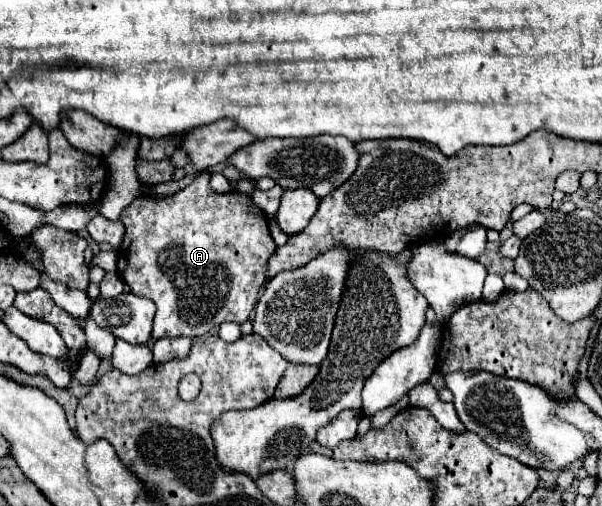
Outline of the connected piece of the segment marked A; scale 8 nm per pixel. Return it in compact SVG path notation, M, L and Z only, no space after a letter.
M202 171L186 189L174 195L136 197L120 215L126 235L118 251L118 275L130 285L134 295L148 297L156 303L152 341L162 337L204 337L224 321L248 321L258 301L258 291L266 281L266 263L276 251L276 243L270 237L264 211L260 211L248 195L214 193L208 181L210 173Z

